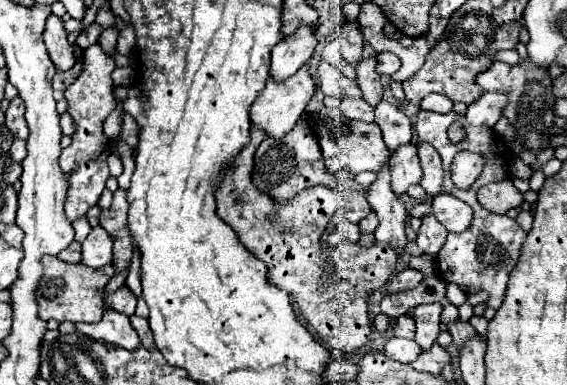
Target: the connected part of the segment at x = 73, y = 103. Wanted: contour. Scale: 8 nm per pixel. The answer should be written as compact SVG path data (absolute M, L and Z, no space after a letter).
M95 43L83 51L83 69L77 75L77 79L65 89L67 113L73 117L73 125L75 125L75 133L71 135L73 141L69 147L61 151L61 157L59 157L61 171L66 174L73 171L67 177L69 189L65 199L65 215L69 221L75 221L87 215L87 211L99 201L99 195L105 189L105 181L109 177L107 157L111 154L111 141L103 133L103 121L117 107L117 101L113 97L115 85L111 81L113 69L115 69L113 59L101 49L99 43Z

